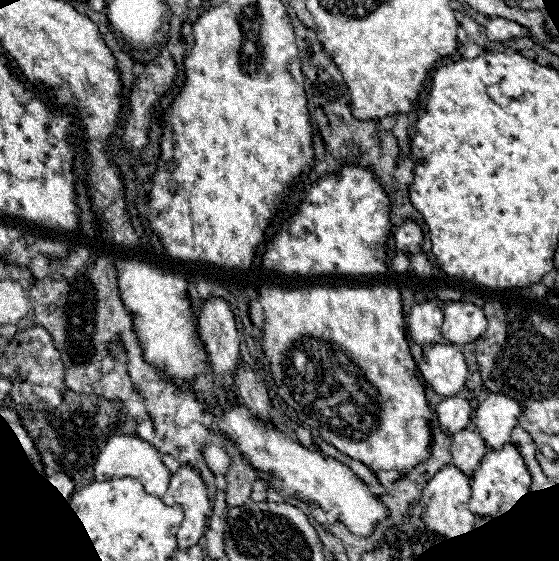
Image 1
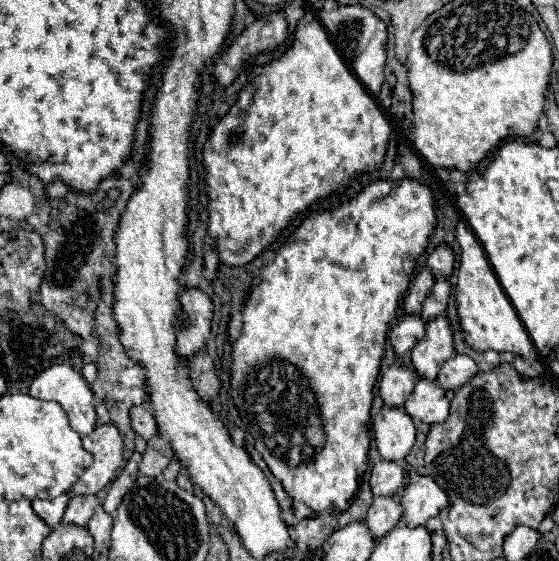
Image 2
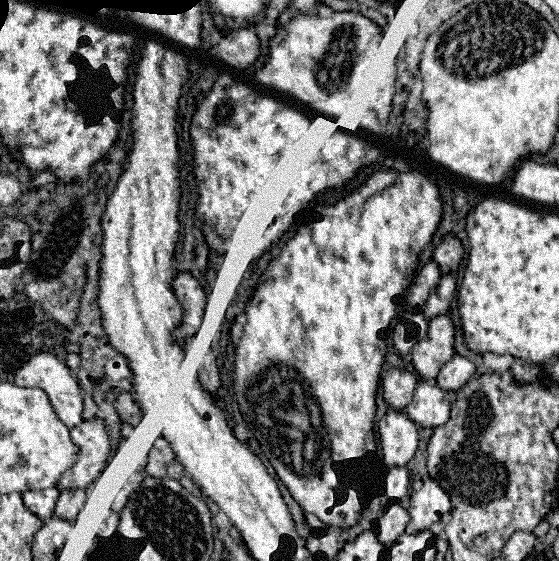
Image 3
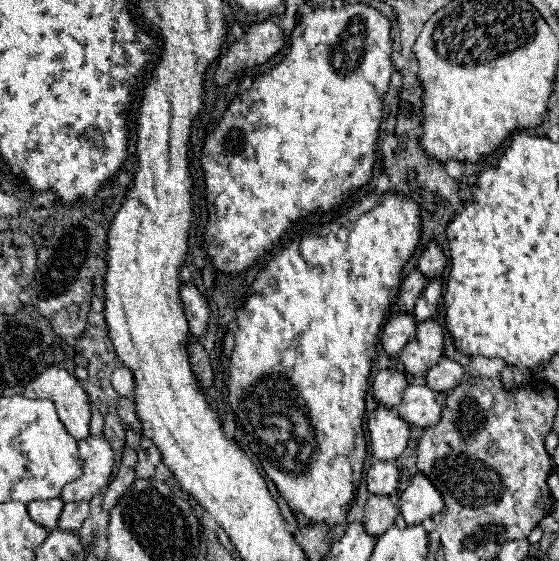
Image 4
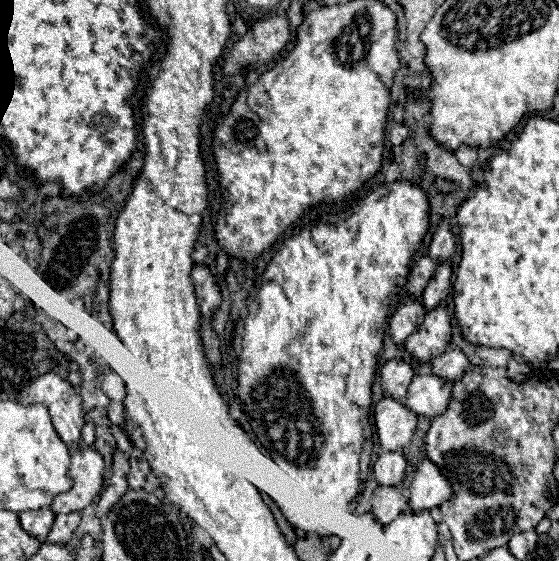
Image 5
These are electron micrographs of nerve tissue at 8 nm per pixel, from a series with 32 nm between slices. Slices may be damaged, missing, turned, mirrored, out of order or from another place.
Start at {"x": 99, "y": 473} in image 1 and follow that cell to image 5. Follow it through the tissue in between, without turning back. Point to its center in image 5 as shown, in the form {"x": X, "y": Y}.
{"x": 62, "y": 401}

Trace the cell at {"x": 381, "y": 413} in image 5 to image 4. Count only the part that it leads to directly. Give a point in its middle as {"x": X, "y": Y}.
{"x": 389, "y": 433}

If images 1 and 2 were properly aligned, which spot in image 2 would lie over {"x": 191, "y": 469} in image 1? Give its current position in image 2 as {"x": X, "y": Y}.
{"x": 119, "y": 425}

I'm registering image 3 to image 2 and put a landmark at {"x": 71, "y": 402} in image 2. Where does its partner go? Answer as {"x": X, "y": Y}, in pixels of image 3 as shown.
{"x": 58, "y": 392}

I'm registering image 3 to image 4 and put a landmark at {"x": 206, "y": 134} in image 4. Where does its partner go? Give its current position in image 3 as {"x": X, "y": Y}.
{"x": 196, "y": 106}

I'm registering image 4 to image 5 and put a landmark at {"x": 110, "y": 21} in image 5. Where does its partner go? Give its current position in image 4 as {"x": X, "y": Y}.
{"x": 102, "y": 32}

